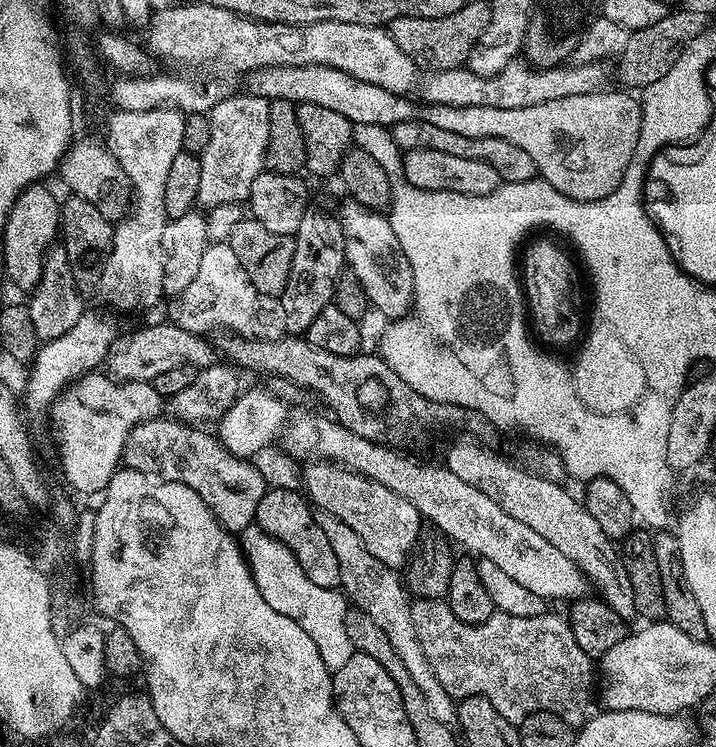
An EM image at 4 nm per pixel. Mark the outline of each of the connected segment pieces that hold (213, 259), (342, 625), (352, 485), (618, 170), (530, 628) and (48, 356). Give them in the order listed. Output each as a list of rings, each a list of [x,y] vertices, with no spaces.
[[[209,243],[202,254],[202,263],[198,265],[198,274],[194,282],[182,290],[171,301],[168,308],[171,323],[182,330],[190,330],[197,334],[215,333],[223,330],[225,333],[248,334],[253,330],[252,319],[256,316],[256,300],[258,293],[246,278],[246,270],[242,270],[242,262],[234,255],[234,250],[225,243]]]
[[[249,526],[239,533],[238,543],[244,549],[244,558],[252,572],[254,582],[270,610],[278,610],[286,618],[298,622],[310,638],[314,638],[314,646],[318,646],[318,654],[322,654],[322,662],[328,667],[329,672],[335,674],[339,668],[350,662],[354,651],[350,637],[346,635],[346,614],[350,607],[343,591],[335,588],[323,588],[302,571],[302,566],[274,538],[270,538],[264,531],[255,526]]]
[[[314,460],[303,465],[304,488],[302,492],[313,509],[329,512],[362,538],[366,550],[386,566],[400,570],[407,565],[421,535],[422,517],[420,511],[402,494],[394,494],[386,486],[365,476],[359,476],[348,468],[326,460]]]
[[[325,64],[260,68],[247,77],[247,83],[246,88],[249,93],[261,96],[268,101],[290,100],[295,105],[313,104],[326,106],[326,110],[338,110],[338,114],[342,114],[354,126],[357,124],[391,126],[398,122],[418,119],[422,122],[430,122],[430,126],[451,130],[454,134],[463,134],[466,138],[506,138],[506,142],[514,142],[514,146],[526,150],[526,154],[534,158],[539,179],[545,180],[547,184],[554,186],[554,190],[575,200],[601,200],[609,196],[622,182],[640,137],[640,101],[628,90],[621,90],[622,92],[601,90],[590,94],[574,94],[570,98],[554,98],[550,102],[521,108],[446,106],[422,102],[415,104],[409,97],[399,96],[390,90],[382,90],[382,86],[362,82],[342,70],[330,68]]]
[[[418,598],[411,603],[411,618],[434,676],[453,699],[484,697],[498,714],[517,726],[538,712],[553,713],[573,728],[581,727],[587,721],[592,696],[594,700],[594,664],[575,641],[574,632],[563,615],[545,612],[536,617],[520,617],[496,611],[484,623],[468,624],[454,614],[447,601]]]
[[[108,308],[85,309],[82,317],[73,329],[62,334],[61,338],[45,341],[36,351],[36,356],[29,367],[29,380],[22,394],[25,413],[31,417],[44,415],[51,409],[53,401],[61,392],[86,373],[103,365],[107,356],[115,348],[118,334],[117,315]]]

